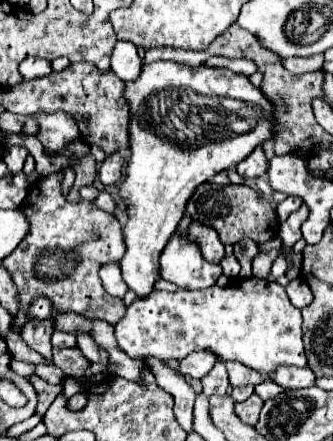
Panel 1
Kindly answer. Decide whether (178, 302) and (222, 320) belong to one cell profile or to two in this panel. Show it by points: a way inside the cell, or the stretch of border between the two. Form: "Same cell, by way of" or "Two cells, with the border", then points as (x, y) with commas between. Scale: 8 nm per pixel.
Same cell, by way of (198, 321)

